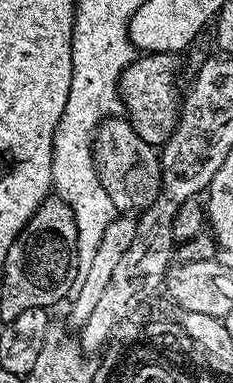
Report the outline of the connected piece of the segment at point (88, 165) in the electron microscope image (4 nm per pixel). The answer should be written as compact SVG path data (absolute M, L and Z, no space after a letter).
M97 39L71 41L71 89L67 93L63 117L59 117L59 125L53 134L52 190L71 205L77 230L77 274L81 277L91 274L93 266L99 263L103 233L115 216L111 196L97 176L91 135L104 115L122 110L117 82L135 58L134 47L125 47L125 55L109 55L109 51L113 51L113 43L97 43Z

